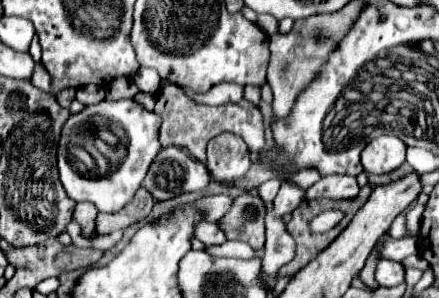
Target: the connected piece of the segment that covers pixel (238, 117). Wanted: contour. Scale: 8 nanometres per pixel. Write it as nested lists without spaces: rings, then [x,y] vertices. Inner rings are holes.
[[[169,83],[165,85],[159,93],[157,93],[157,105],[155,105],[155,113],[159,113],[163,117],[161,129],[159,129],[159,139],[163,147],[169,145],[179,145],[185,147],[191,155],[195,155],[201,163],[205,163],[205,149],[207,143],[217,137],[219,133],[235,133],[239,135],[251,153],[261,153],[265,147],[265,127],[263,127],[263,115],[259,111],[257,105],[241,99],[239,103],[227,103],[227,105],[217,105],[217,107],[209,107],[209,105],[199,105],[195,103],[189,95],[185,95],[183,89],[179,89],[177,85]]]

